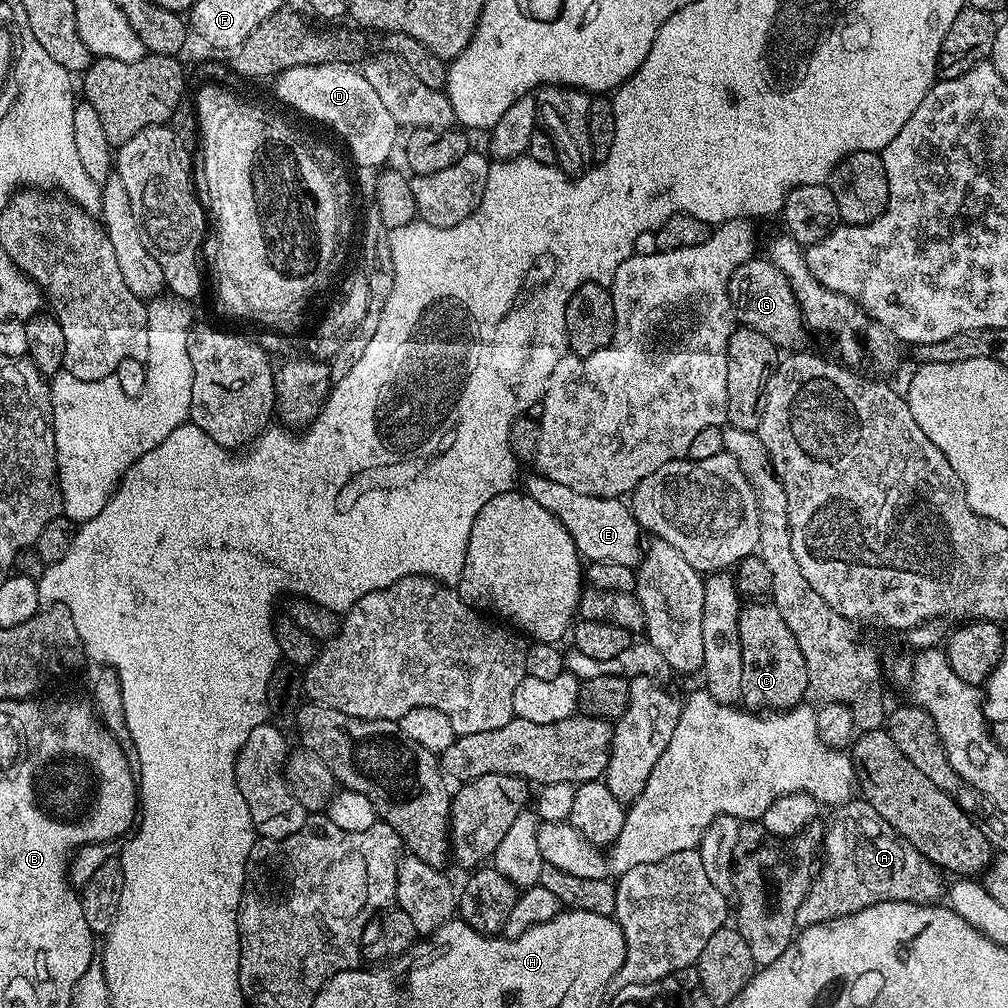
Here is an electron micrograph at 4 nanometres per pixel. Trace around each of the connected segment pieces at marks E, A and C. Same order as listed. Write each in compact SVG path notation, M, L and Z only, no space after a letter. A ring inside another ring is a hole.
M532 474L526 485L526 491L542 510L550 510L566 526L574 546L585 561L605 564L614 562L618 566L635 569L642 559L642 529L632 517L631 507L623 499L611 496L587 496L570 490L570 486L558 486L544 476Z
M853 798L835 809L836 821L828 828L824 836L824 852L828 857L824 860L824 869L819 869L818 878L808 886L807 894L802 898L802 906L798 906L796 915L797 929L809 928L834 918L842 918L862 910L866 906L874 906L878 902L914 902L915 904L935 904L941 899L942 884L935 864L931 864L913 844L895 832L863 798Z
M748 602L741 607L738 618L738 642L742 644L740 700L745 709L794 708L809 695L806 658L802 658L802 650L798 650L798 642L794 634L790 634L790 626L786 626L786 621L782 614L778 614L775 604Z

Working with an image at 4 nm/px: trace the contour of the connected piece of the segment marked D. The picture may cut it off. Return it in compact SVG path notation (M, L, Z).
M299 64L284 69L275 80L281 102L297 108L312 120L332 124L333 130L348 143L351 159L356 159L362 167L376 170L391 161L388 159L396 144L398 126L394 118L390 118L390 110L386 110L374 86L366 82L363 71L346 64Z

